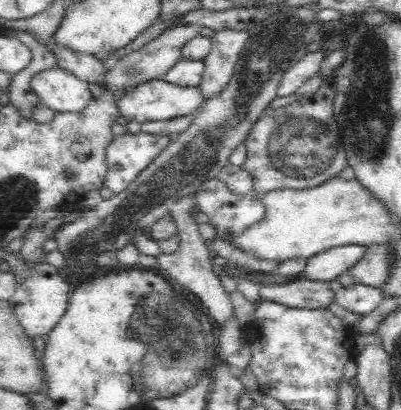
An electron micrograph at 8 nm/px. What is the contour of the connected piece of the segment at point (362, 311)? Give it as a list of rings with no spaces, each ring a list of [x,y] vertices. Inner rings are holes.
[[[356,283],[342,286],[334,293],[334,299],[340,307],[362,316],[372,313],[384,298],[380,288]]]

